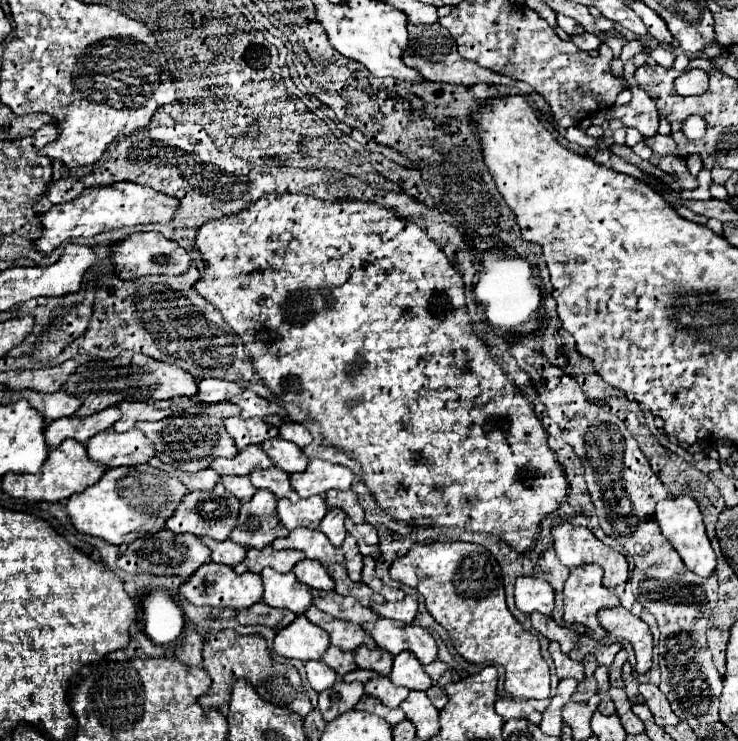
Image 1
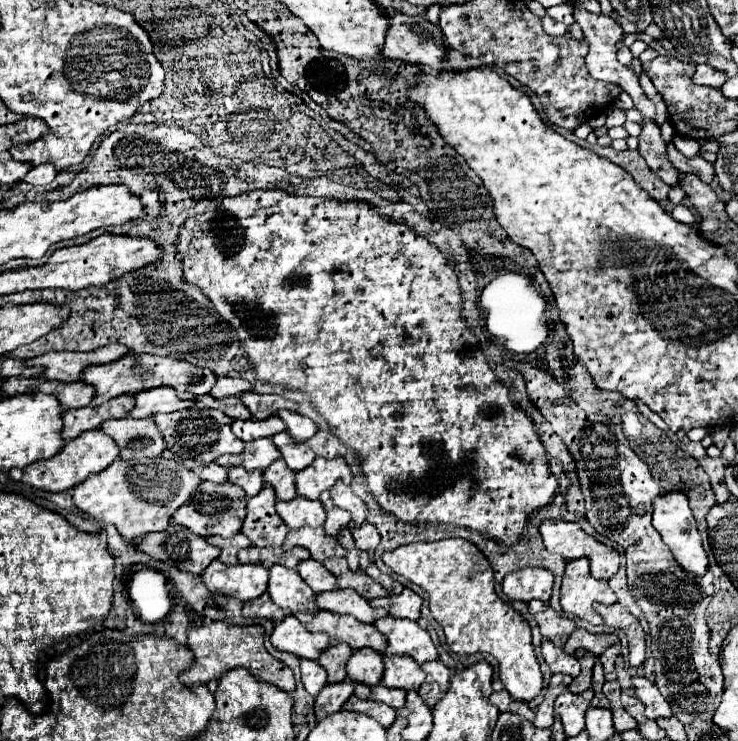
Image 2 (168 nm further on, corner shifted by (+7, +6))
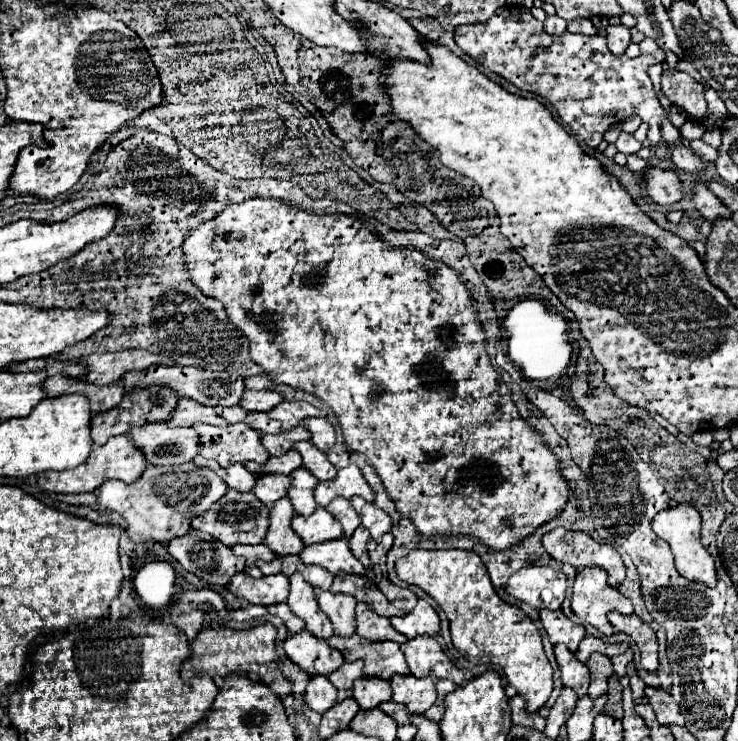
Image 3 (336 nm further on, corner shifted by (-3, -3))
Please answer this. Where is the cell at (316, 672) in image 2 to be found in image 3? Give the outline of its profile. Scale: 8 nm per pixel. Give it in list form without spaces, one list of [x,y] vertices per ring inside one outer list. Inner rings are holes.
[[[315,675],[305,689],[305,701],[313,711],[327,711],[337,703],[337,689],[325,675]]]

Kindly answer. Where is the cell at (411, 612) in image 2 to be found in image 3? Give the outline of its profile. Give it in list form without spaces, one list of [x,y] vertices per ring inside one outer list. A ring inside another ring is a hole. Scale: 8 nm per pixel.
[[[419,601],[415,609],[409,611],[405,617],[391,617],[391,625],[407,639],[413,639],[417,635],[437,635],[439,615],[427,601]]]

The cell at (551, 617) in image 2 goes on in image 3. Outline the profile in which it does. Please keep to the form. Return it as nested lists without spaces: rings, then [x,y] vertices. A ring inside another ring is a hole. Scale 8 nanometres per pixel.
[[[543,609],[543,611],[539,611],[539,615],[541,615],[543,627],[545,627],[547,635],[549,635],[549,641],[553,645],[563,643],[573,653],[577,649],[579,641],[585,637],[585,627],[573,623],[571,619],[567,619],[561,609],[559,611]]]

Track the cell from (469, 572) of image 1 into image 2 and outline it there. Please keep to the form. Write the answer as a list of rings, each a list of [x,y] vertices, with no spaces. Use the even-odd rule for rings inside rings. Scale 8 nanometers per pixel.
[[[463,538],[405,544],[385,552],[383,564],[429,594],[429,610],[455,654],[493,654],[499,662],[505,690],[517,702],[529,702],[541,692],[543,676],[531,644],[531,626],[511,604],[495,594],[493,570],[477,546]]]

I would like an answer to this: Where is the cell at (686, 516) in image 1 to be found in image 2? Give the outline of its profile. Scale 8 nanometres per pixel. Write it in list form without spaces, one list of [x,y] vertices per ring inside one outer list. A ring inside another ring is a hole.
[[[667,492],[653,500],[653,528],[661,534],[663,542],[673,552],[677,564],[697,576],[703,576],[707,570],[707,554],[701,546],[701,536],[697,532],[697,524],[693,518],[693,512],[689,508],[687,496],[683,492]]]

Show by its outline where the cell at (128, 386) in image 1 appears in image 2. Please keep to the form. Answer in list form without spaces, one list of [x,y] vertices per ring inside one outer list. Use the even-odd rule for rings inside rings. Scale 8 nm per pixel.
[[[127,354],[125,358],[105,366],[89,366],[89,370],[81,374],[81,380],[85,384],[95,386],[95,398],[91,406],[99,406],[115,396],[139,394],[141,390],[149,390],[155,386],[171,386],[177,392],[185,392],[193,396],[209,394],[209,390],[213,388],[213,382],[217,382],[217,376],[209,368],[193,366],[185,360],[175,360],[167,356],[151,356],[151,354]]]

